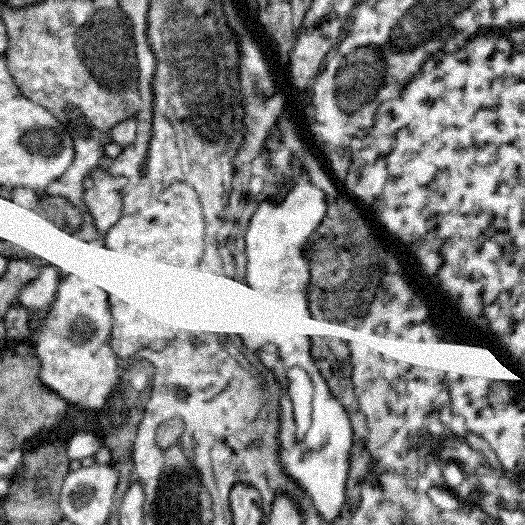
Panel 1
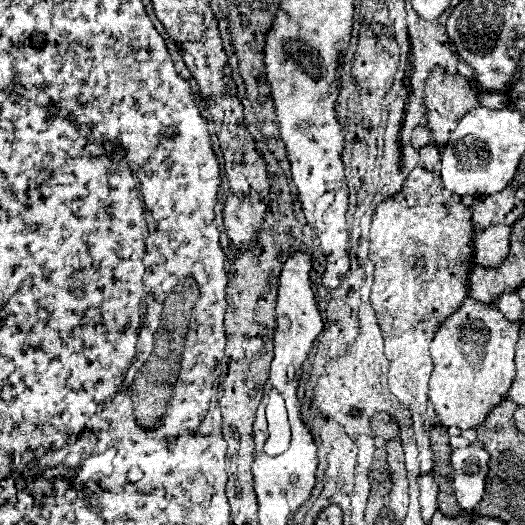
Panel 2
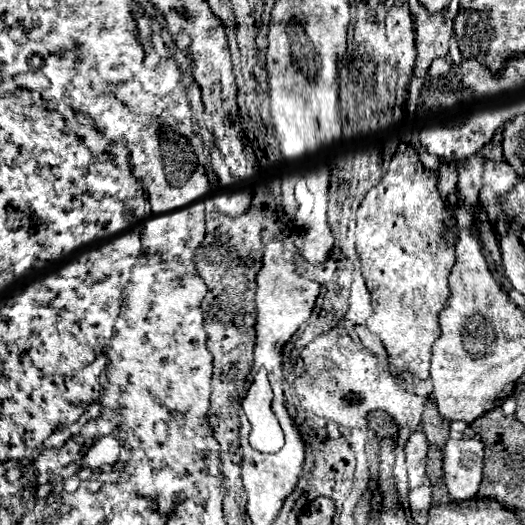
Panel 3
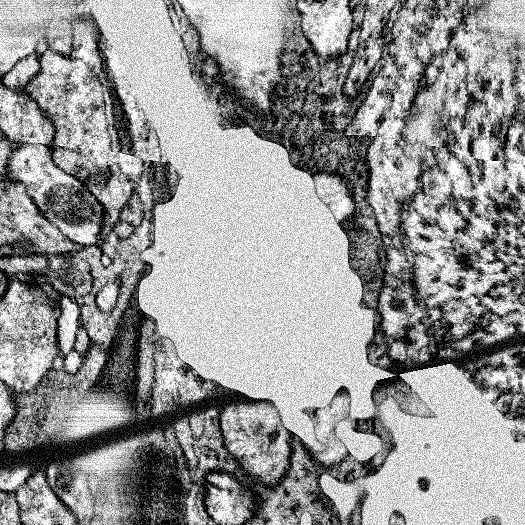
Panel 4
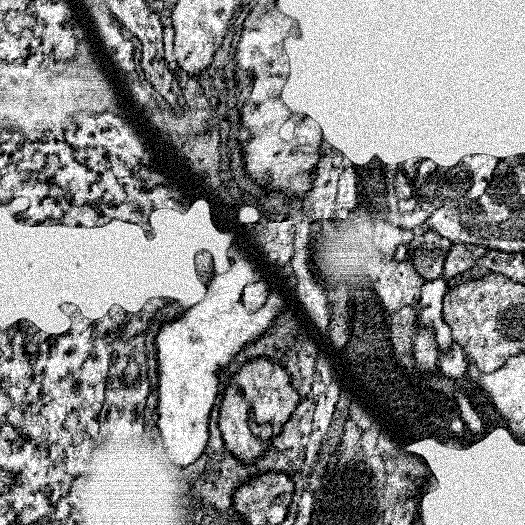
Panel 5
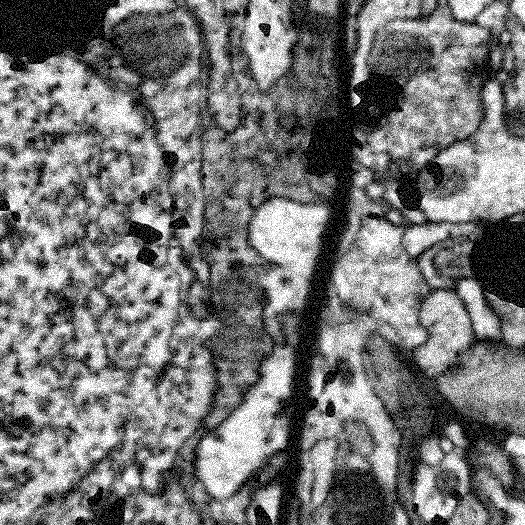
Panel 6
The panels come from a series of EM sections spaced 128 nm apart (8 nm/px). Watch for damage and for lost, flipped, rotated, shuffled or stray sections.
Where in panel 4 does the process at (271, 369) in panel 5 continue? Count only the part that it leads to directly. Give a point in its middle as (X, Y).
(255, 427)

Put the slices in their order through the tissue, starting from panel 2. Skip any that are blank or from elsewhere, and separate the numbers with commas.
2, 3, 1, 6, 4, 5

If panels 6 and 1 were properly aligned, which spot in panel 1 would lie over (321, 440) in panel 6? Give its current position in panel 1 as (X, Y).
(213, 428)

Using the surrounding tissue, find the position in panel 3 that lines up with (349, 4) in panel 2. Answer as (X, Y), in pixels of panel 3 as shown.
(355, 5)

